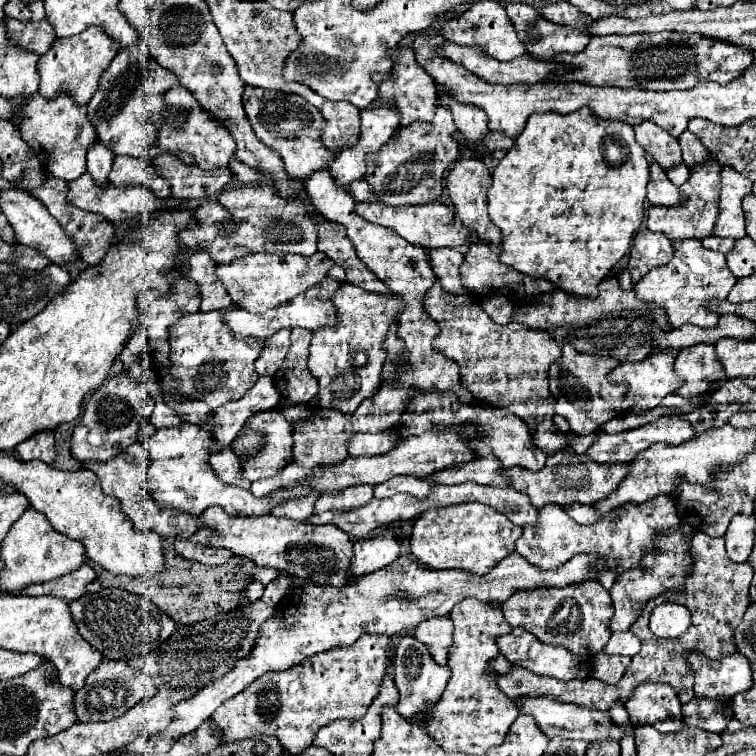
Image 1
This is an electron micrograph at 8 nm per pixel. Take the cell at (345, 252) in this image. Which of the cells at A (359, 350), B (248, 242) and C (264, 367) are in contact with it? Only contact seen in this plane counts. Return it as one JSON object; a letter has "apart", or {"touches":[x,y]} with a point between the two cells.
{"A":{"touches":[366,289]},"B":{"touches":[317,234]},"C":"apart"}

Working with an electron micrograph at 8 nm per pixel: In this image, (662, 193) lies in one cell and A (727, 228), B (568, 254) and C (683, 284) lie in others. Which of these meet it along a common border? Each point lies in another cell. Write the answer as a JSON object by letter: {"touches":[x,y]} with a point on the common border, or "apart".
{"A":"apart","B":{"touches":[649,179]},"C":"apart"}

